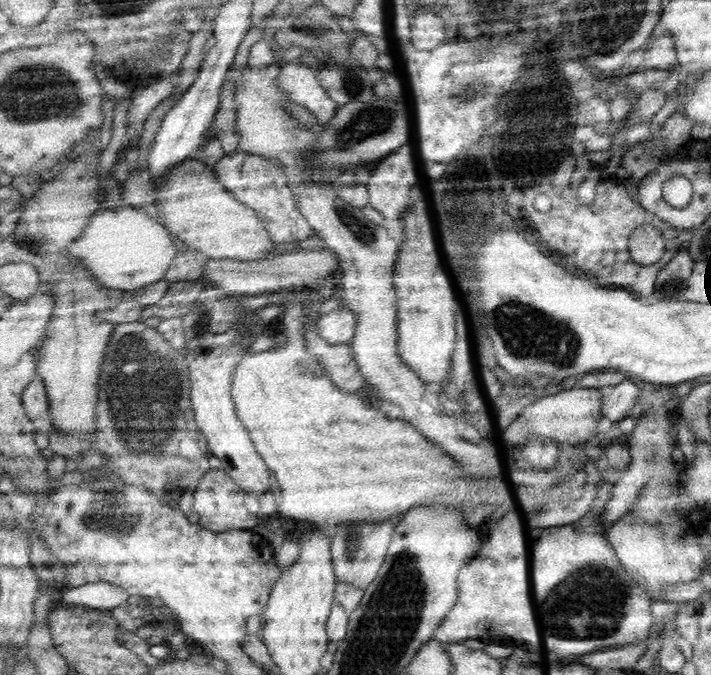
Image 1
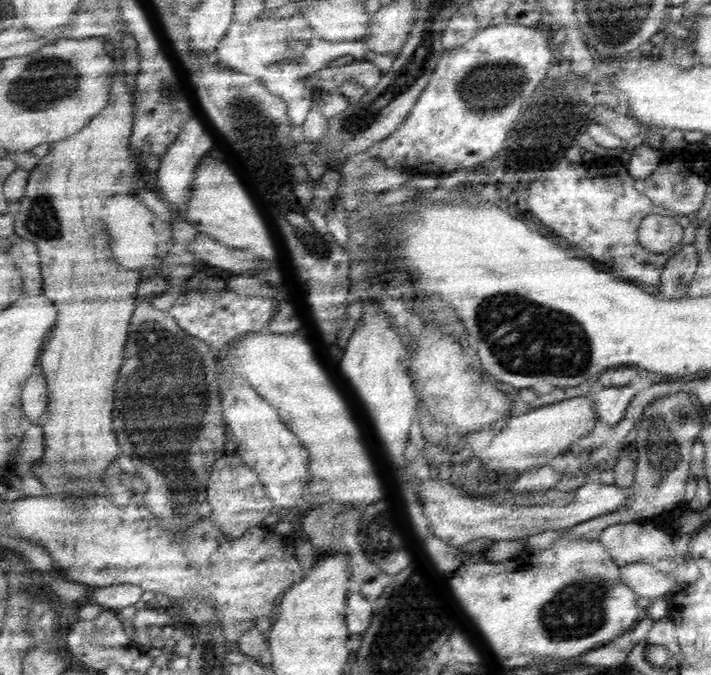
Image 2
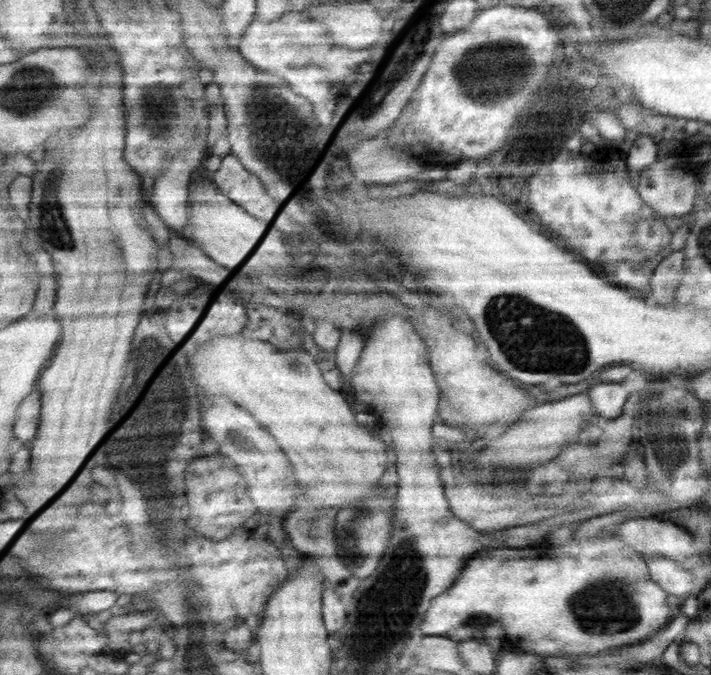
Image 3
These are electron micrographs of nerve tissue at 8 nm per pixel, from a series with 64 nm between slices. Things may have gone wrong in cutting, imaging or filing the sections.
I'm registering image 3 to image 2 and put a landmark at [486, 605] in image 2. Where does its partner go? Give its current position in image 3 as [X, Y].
[509, 588]

